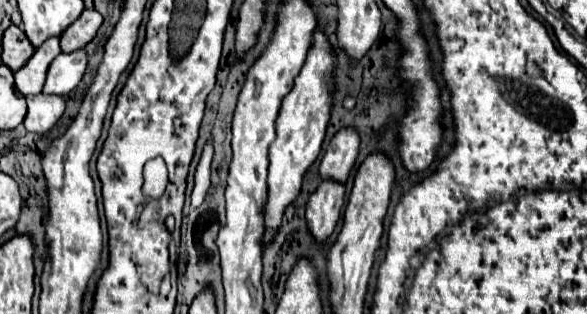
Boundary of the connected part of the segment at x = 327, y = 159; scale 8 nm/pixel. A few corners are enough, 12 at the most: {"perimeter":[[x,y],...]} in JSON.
{"perimeter":[[355,128],[339,130],[319,176],[345,184],[359,152]]}

